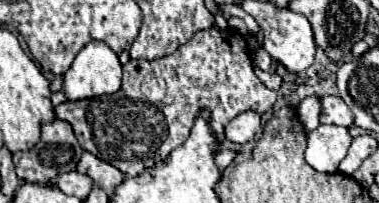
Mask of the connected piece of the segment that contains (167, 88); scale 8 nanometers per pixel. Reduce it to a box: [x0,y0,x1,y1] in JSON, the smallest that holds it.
[55,26,277,176]

